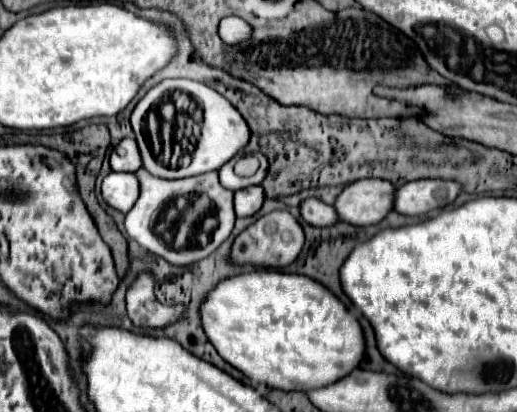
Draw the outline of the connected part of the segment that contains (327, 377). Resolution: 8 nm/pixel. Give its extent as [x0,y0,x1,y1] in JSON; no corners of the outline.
[199,269,365,391]

